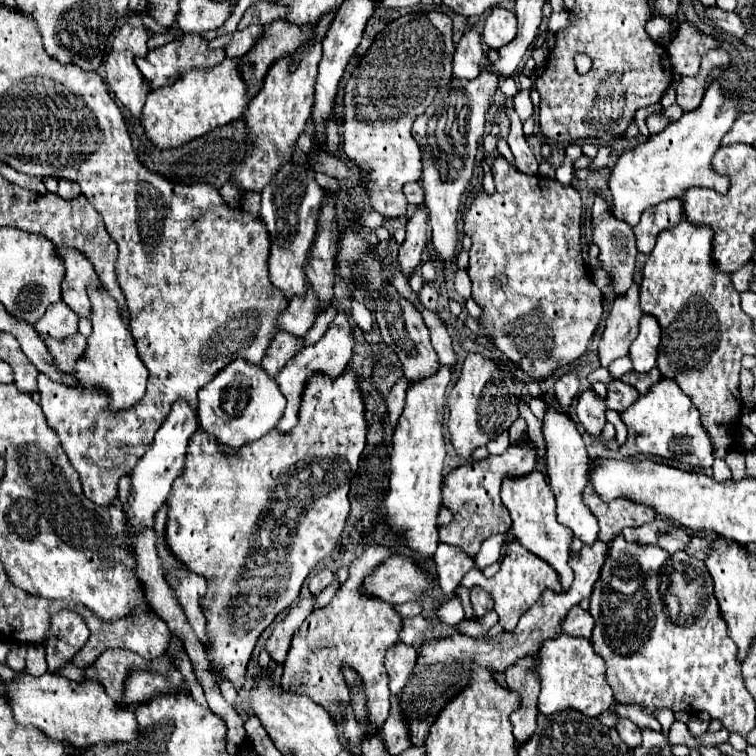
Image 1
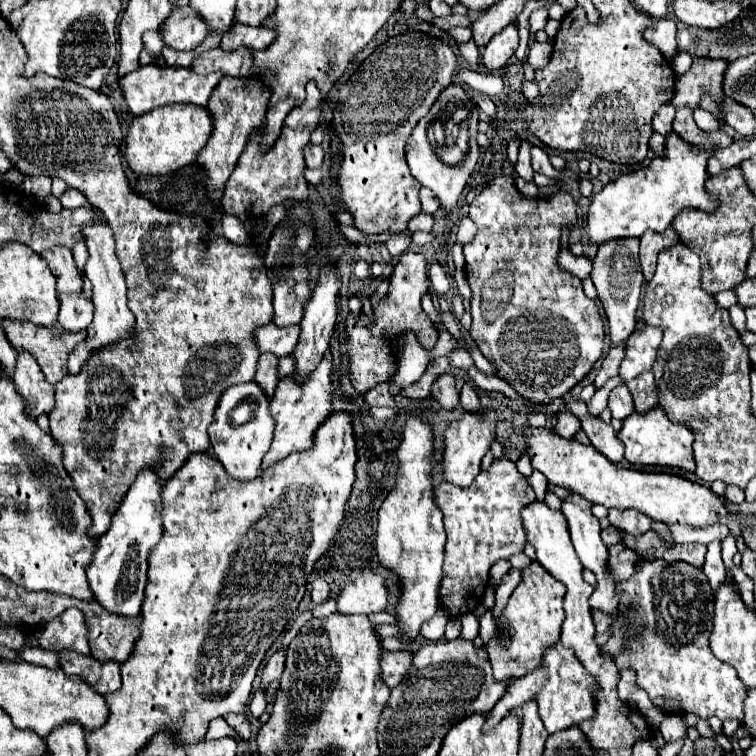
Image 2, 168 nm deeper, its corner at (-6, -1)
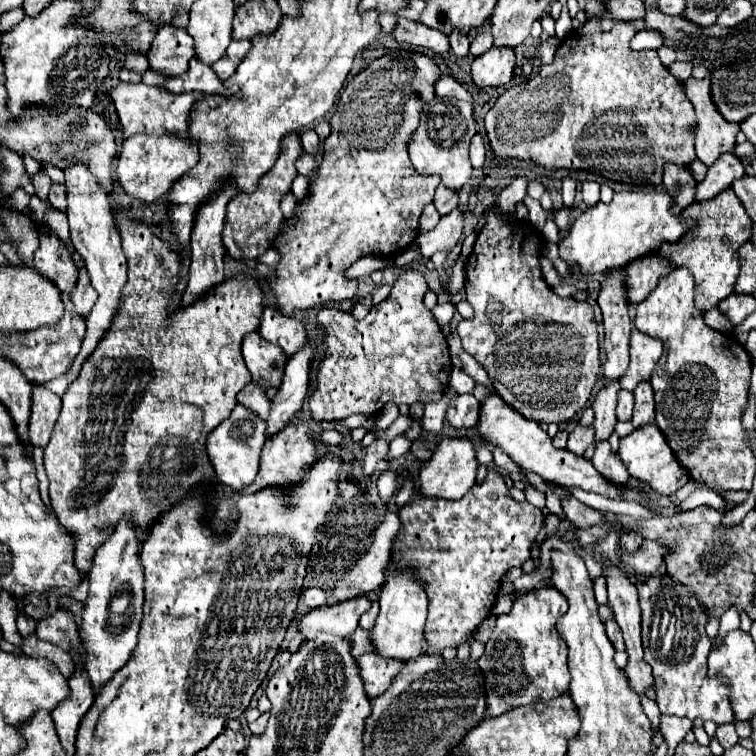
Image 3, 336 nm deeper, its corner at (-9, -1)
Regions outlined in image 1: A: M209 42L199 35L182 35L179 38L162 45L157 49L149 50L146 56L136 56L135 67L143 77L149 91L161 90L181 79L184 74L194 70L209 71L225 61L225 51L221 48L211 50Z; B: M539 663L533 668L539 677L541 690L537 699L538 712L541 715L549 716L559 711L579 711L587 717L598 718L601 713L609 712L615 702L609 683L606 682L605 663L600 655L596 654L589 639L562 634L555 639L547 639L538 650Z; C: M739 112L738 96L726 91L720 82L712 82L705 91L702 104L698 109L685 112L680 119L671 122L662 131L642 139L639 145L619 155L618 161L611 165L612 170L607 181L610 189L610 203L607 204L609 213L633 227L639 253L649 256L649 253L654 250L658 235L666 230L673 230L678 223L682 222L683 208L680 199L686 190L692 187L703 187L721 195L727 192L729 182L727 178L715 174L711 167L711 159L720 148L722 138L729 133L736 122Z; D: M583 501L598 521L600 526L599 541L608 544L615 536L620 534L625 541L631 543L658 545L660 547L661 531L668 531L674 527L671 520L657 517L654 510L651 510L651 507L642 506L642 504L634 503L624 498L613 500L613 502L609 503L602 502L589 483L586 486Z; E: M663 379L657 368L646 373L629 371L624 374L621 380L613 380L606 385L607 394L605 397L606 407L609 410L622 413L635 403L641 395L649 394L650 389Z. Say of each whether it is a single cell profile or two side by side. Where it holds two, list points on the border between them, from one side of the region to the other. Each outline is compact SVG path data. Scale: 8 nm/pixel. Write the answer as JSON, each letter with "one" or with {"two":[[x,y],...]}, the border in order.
{"A":"one","B":"one","C":{"two":[[679,199],[677,197],[670,198],[647,209],[633,228]]},"D":{"two":[[656,517],[639,526],[627,526],[619,533]]},"E":{"two":[[621,381],[628,383],[640,395]]}}

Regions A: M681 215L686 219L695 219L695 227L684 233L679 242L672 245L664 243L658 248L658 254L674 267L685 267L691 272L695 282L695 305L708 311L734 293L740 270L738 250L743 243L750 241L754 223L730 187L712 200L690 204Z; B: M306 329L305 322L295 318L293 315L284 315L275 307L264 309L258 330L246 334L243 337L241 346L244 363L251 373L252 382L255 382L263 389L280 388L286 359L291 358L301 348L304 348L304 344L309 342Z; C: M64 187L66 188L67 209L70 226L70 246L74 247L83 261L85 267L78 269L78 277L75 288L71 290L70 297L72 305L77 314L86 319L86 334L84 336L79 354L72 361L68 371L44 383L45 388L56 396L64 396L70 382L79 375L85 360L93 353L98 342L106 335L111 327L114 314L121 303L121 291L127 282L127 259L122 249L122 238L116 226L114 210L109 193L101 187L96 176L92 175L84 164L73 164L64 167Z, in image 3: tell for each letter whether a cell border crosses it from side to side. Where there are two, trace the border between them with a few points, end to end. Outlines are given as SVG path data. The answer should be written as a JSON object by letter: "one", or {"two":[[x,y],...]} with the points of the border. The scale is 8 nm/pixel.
{"A":"one","B":{"two":[[256,332],[268,342],[274,343],[286,358]]},"C":{"two":[[85,266],[90,284],[97,295],[86,318]]}}

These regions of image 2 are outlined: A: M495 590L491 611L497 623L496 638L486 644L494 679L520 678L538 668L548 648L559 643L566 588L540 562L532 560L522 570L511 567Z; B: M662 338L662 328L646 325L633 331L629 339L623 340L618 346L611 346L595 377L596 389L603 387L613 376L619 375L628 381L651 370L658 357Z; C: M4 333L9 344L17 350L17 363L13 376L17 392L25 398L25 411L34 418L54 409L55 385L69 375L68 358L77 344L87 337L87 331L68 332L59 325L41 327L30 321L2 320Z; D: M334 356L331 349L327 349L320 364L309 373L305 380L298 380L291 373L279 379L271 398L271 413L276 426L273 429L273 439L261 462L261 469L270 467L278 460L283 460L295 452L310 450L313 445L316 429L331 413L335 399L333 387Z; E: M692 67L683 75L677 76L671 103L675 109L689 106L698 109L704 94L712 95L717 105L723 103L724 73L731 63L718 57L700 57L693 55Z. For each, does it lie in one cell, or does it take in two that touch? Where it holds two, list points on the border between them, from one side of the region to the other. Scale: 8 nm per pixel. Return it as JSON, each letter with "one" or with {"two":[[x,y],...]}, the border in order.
{"A":{"two":[[521,570],[520,580],[510,593],[505,606],[500,612],[497,623]]},"B":{"two":[[628,339],[623,358],[620,362],[619,374]]},"C":{"two":[[17,351],[26,350],[39,365],[44,377],[54,385]]},"D":"one","E":"one"}

